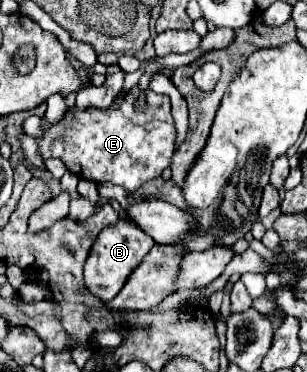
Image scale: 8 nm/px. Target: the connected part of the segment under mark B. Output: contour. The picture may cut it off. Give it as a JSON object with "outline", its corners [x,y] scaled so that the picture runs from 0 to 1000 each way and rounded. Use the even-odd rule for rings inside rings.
{"outline":[[[391,581],[378,602],[345,608],[319,629],[319,640],[293,672],[293,688],[274,715],[274,747],[280,747],[287,780],[300,780],[339,812],[371,801],[397,780],[417,742],[443,726],[443,715],[456,715],[456,704],[469,699],[469,688],[489,677],[495,661],[502,661],[502,645],[482,629],[469,629],[469,618],[456,618],[456,608],[443,608],[443,597],[430,597],[410,581]]]}

